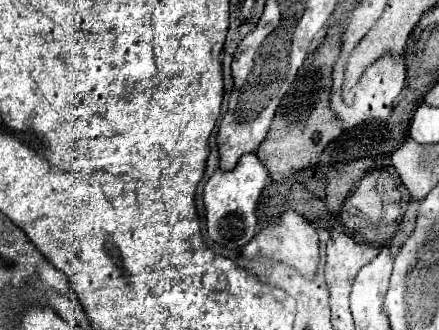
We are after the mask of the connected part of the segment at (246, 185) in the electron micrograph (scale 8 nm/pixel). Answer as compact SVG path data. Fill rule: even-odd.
M254 152L244 154L234 170L216 170L210 176L210 180L204 186L204 206L208 234L216 244L238 250L250 242L258 226L258 198L268 178L268 170L262 166Z

